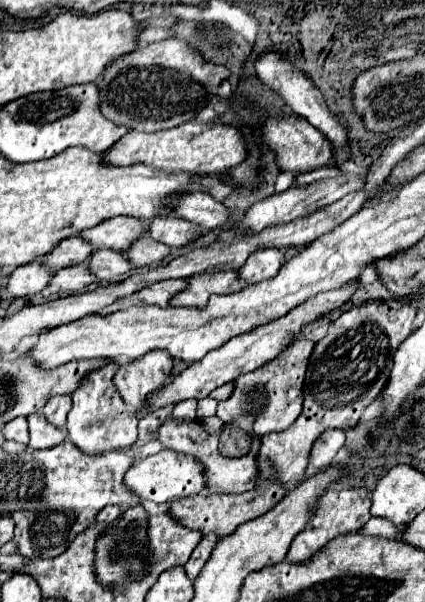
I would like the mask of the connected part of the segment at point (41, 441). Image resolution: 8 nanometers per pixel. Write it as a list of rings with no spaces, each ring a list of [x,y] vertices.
[[[40,413],[28,415],[28,427],[30,427],[30,447],[34,449],[48,449],[60,445],[66,439],[66,431],[52,427]]]

